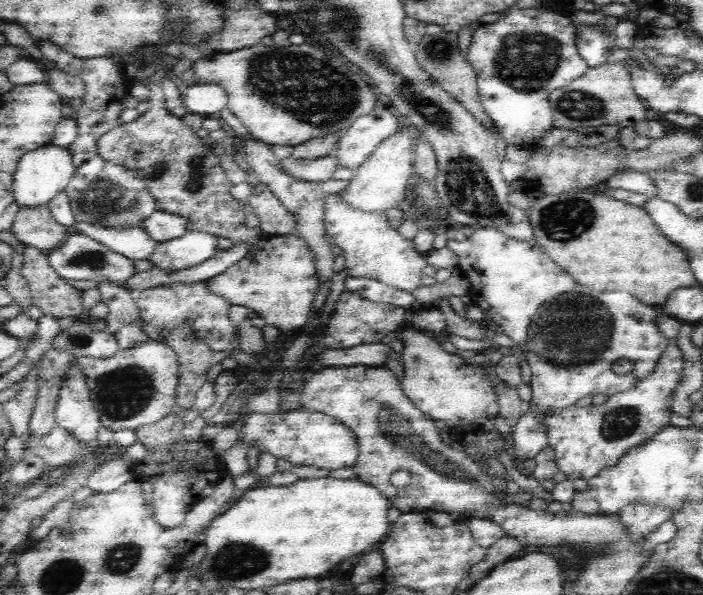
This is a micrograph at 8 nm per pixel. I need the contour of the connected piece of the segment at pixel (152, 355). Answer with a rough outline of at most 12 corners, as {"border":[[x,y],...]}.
{"border":[[166,343],[80,358],[112,432],[152,426],[177,404]]}

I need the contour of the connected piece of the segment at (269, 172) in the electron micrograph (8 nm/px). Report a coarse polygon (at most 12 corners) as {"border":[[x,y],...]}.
{"border":[[244,138],[259,186],[294,217],[312,255],[317,290],[335,274],[326,200],[347,181],[286,173],[270,145]]}

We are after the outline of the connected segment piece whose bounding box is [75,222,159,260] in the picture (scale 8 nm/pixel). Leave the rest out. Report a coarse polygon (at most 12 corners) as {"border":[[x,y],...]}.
{"border":[[75,222],[82,233],[134,260],[150,260],[159,242],[142,227]]}

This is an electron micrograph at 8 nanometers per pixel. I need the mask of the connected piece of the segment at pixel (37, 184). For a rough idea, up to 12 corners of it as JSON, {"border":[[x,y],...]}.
{"border":[[48,143],[13,174],[19,206],[47,205],[76,165],[70,147]]}

